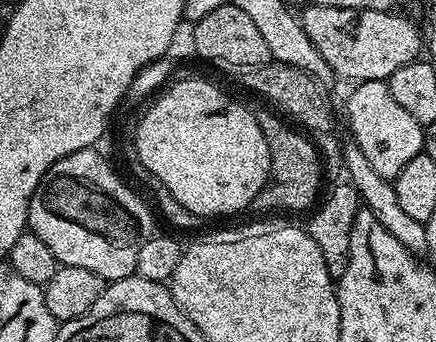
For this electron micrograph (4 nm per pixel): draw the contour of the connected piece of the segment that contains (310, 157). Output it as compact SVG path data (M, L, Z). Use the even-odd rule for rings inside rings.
M266 109L257 110L256 116L260 131L264 131L264 139L268 143L270 179L258 193L253 208L309 210L319 200L318 188L322 185L322 165L318 162L318 153L314 150L313 143L306 138L309 136L305 132L287 123L277 112Z

